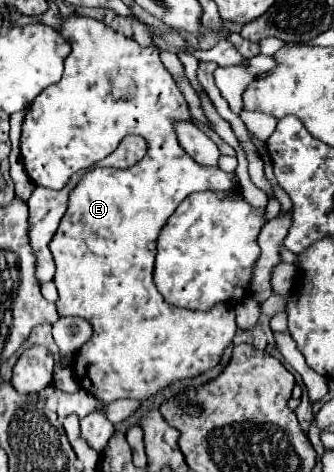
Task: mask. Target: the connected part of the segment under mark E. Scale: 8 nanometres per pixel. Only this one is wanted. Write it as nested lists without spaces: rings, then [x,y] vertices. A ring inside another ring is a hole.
[[[90,17],[64,19],[62,35],[70,41],[72,53],[64,61],[64,75],[56,87],[42,91],[26,109],[22,121],[20,153],[28,177],[38,187],[60,189],[66,185],[72,173],[84,167],[92,167],[100,159],[108,157],[126,135],[140,135],[148,143],[148,153],[132,169],[94,167],[80,179],[78,187],[70,195],[68,211],[49,243],[56,261],[54,283],[58,289],[58,315],[82,317],[92,325],[92,339],[88,339],[74,355],[72,371],[100,403],[110,405],[116,399],[150,399],[170,387],[174,381],[194,379],[214,369],[226,347],[236,335],[234,307],[228,303],[214,307],[212,311],[180,309],[160,295],[152,281],[156,243],[168,217],[192,191],[222,191],[239,183],[235,172],[227,173],[218,167],[200,167],[190,161],[190,155],[180,147],[176,135],[176,123],[192,121],[190,107],[176,85],[174,75],[160,61],[158,47],[140,47],[126,35],[106,27]],[[82,363],[90,383],[82,379]]]

